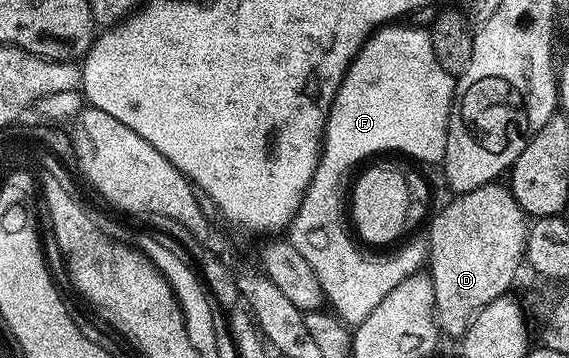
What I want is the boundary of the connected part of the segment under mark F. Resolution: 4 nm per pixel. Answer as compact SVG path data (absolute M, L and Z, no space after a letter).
M385 24L372 31L348 65L344 79L340 81L340 87L332 97L332 106L328 109L324 140L320 147L320 162L314 168L314 176L290 223L290 241L294 248L298 248L298 252L302 252L306 264L314 268L314 276L318 276L318 284L322 286L327 305L345 324L359 324L366 320L366 316L370 316L370 312L374 312L374 308L382 304L386 292L398 288L402 280L417 273L428 260L428 240L424 236L406 243L393 258L363 258L359 250L361 247L354 241L346 225L344 177L347 176L348 169L355 162L362 161L367 154L376 154L379 150L401 150L409 159L415 160L418 130L422 126L422 98L434 98L434 70L438 64L438 56L434 56L432 35L427 29L400 25L404 24Z

